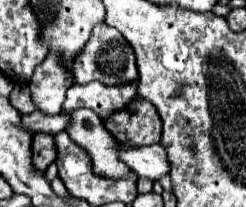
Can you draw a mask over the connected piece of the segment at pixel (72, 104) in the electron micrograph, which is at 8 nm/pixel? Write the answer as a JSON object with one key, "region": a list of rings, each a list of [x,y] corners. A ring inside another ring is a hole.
{"region":[[[74,83],[70,91],[66,93],[64,109],[92,109],[100,117],[110,117],[114,111],[122,109],[126,103],[136,99],[136,83],[124,83],[106,87],[102,83],[86,83],[78,85]]]}

